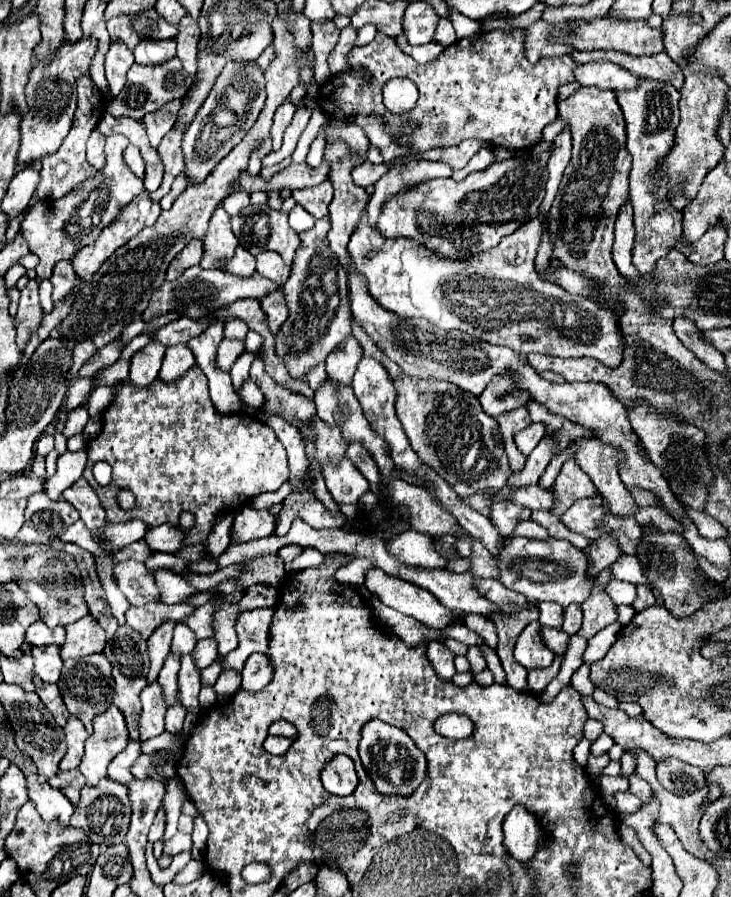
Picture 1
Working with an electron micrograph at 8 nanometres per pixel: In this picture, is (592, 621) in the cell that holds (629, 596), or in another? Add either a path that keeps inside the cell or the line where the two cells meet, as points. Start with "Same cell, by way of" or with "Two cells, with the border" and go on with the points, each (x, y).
Two cells, with the border (614, 579), (606, 585), (604, 591), (607, 592), (607, 594), (611, 597), (611, 600), (613, 601), (613, 604), (615, 604), (616, 607)

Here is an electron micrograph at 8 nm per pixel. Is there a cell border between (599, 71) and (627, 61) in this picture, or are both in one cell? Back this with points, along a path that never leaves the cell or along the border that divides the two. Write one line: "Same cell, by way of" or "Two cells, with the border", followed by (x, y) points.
Two cells, with the border (578, 65), (592, 61), (608, 60), (626, 68), (631, 74), (638, 77)

